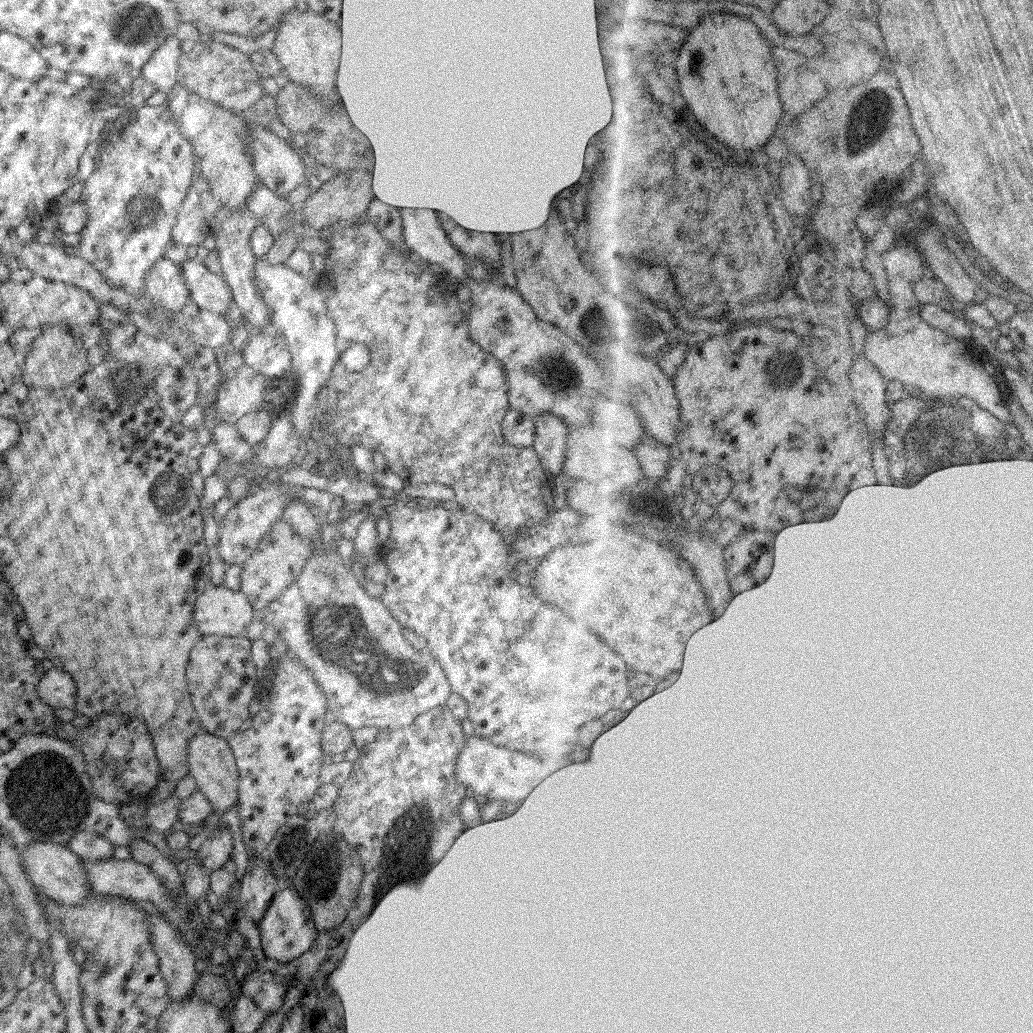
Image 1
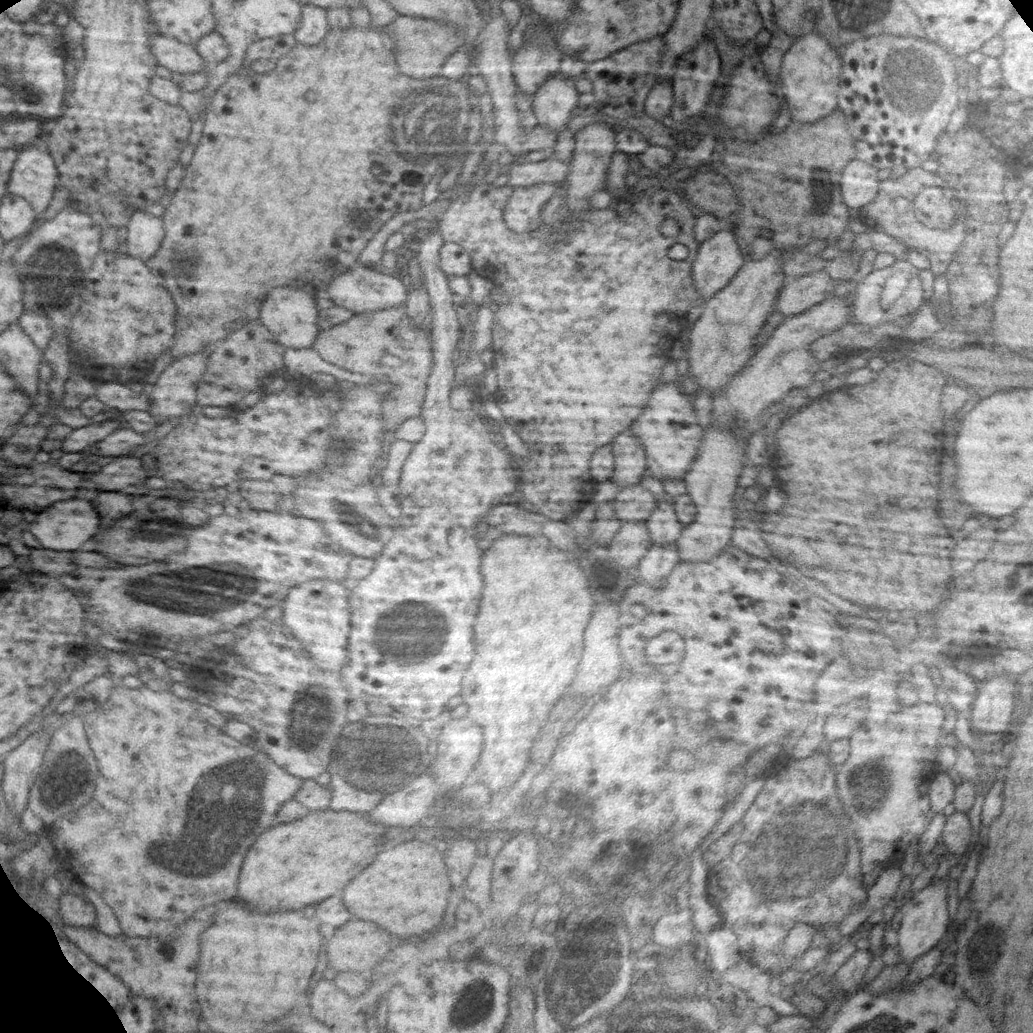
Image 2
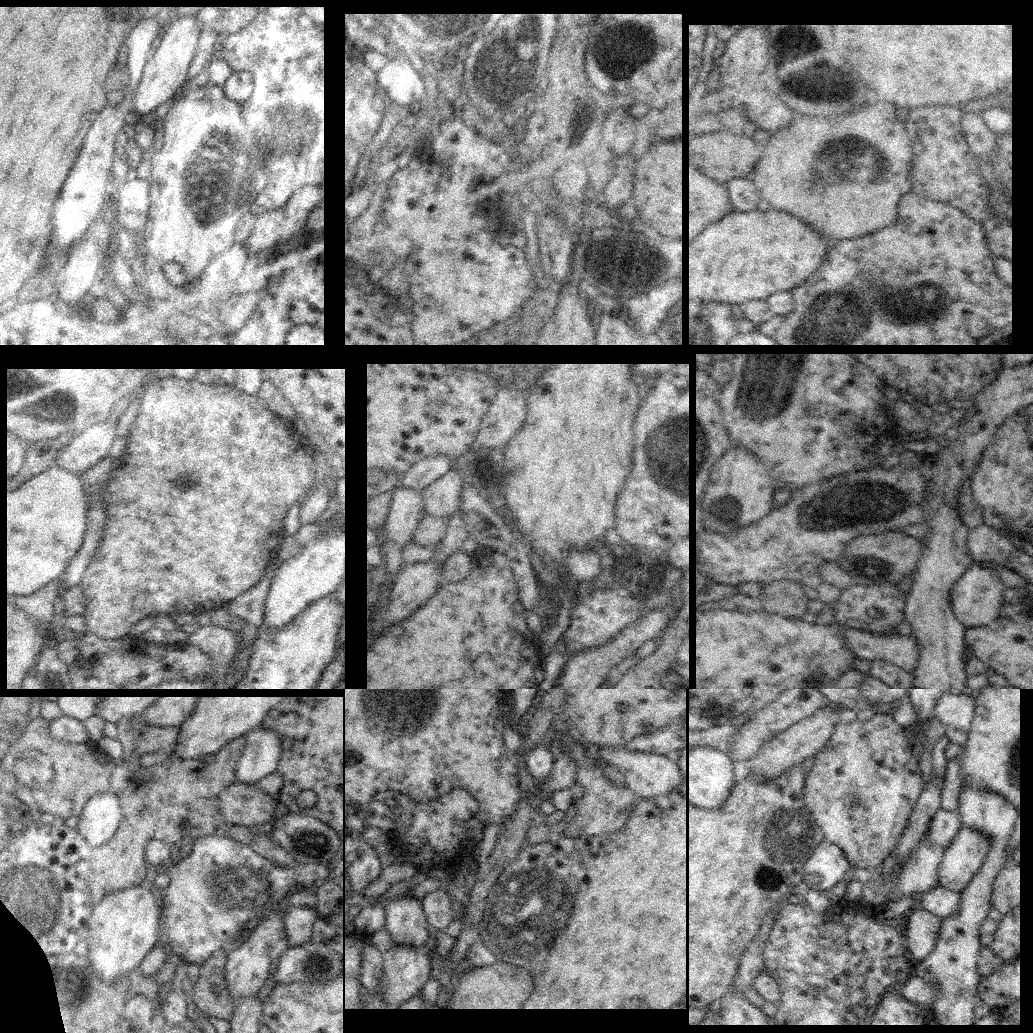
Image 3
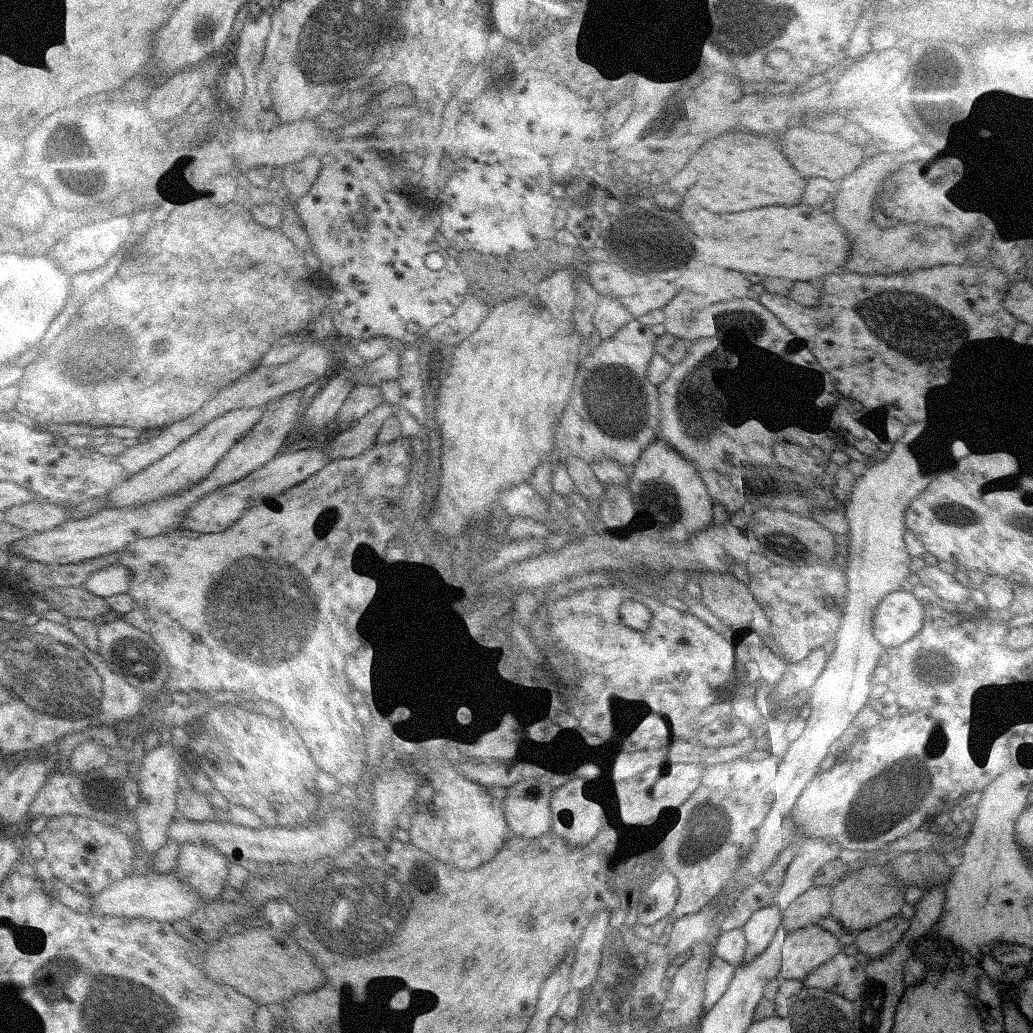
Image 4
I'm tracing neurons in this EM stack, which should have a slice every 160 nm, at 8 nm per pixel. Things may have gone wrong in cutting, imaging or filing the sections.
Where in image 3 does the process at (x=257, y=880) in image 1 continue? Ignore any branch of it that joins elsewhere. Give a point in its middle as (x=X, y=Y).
(x=903, y=650)

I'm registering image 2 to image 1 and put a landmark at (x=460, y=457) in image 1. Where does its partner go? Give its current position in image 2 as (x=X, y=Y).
(x=549, y=430)

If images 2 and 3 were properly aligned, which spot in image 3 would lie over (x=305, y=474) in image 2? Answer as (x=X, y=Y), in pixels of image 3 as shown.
(x=737, y=617)

